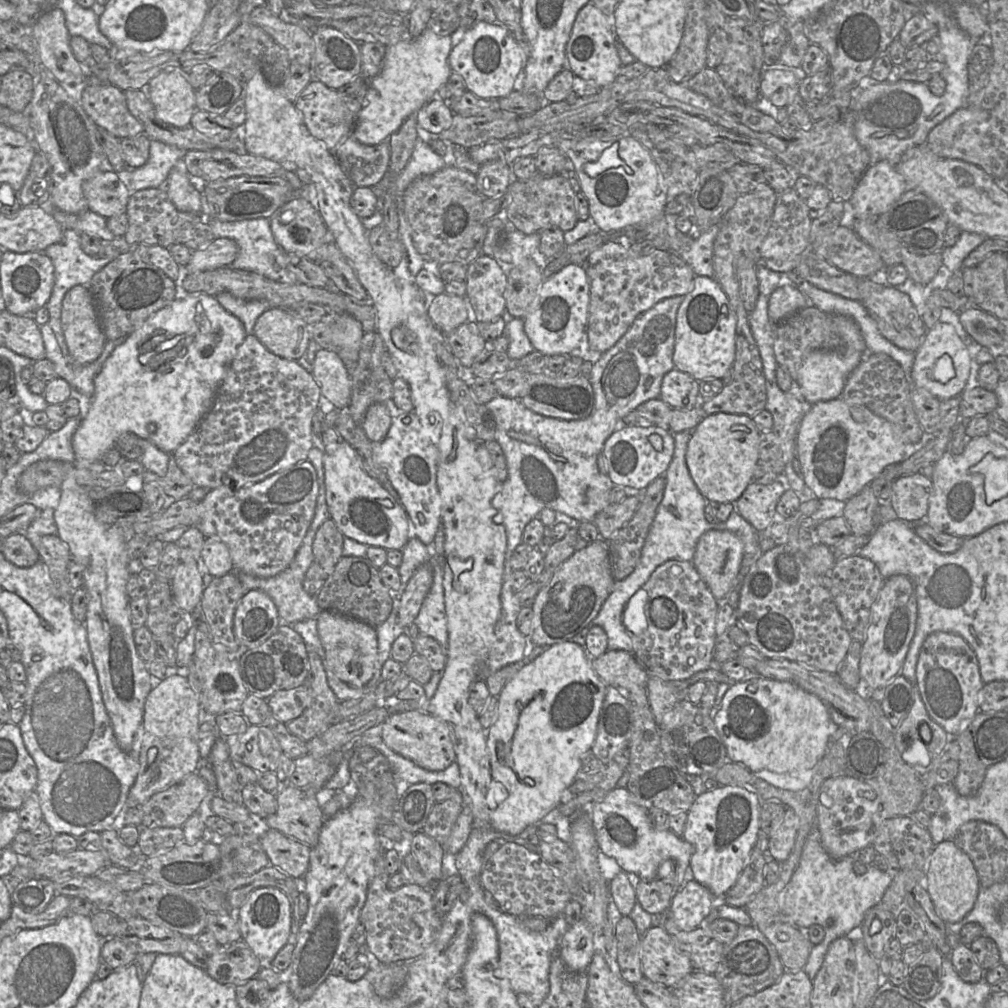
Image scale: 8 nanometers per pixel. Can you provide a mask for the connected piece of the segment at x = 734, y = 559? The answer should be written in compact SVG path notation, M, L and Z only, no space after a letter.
M708 530L697 542L691 562L718 602L734 587L743 551L742 540L727 530Z

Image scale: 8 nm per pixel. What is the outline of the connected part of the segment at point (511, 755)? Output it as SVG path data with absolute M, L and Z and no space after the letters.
M570 641L556 643L550 647L547 647L536 659L525 664L504 686L502 692L498 696L498 718L490 727L487 737L487 747L489 750L492 777L495 781L501 783L505 788L503 802L491 815L490 826L493 829L513 836L519 835L525 830L526 827L540 822L553 809L559 807L563 792L575 781L577 774L581 770L582 757L591 751L592 745L596 738L600 709L602 707L605 695L606 685L595 673L594 668L586 657L583 647Z

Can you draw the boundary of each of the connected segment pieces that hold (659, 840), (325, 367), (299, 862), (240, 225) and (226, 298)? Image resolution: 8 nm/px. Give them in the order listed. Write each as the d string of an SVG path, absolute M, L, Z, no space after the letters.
M626 788L612 789L604 799L589 808L599 850L613 858L625 873L634 873L642 881L657 878L659 866L668 859L675 861L672 888L677 892L683 884L685 869L690 865L693 847L671 830L655 830L647 811L640 807Z
M321 348L313 362L313 376L321 394L340 410L347 410L351 400L352 380L349 370L339 354Z
M269 829L261 838L261 845L270 864L301 884L309 868L311 848L285 834Z
M261 217L238 221L209 220L215 238L230 238L239 246L236 259L229 265L231 268L255 272L281 283L293 284L297 282L295 275L286 268L287 252L275 241L269 219Z
M226 291L220 292L215 297L226 311L243 323L247 335L253 334L257 319L271 307L266 300L244 300Z

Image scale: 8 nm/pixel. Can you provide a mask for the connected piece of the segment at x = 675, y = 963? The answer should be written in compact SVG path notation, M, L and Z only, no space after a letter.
M655 923L641 936L640 961L644 977L670 989L693 971L690 958L678 949L660 923Z

